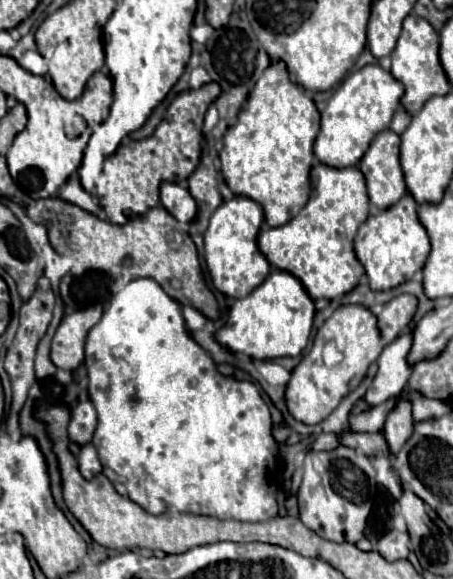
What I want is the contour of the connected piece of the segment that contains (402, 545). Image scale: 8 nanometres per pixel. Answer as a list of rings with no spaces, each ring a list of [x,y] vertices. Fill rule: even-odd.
[[[390,531],[386,533],[380,541],[378,541],[378,551],[384,559],[388,561],[398,561],[398,559],[406,559],[410,549],[408,549],[408,535],[400,533],[400,531]]]

